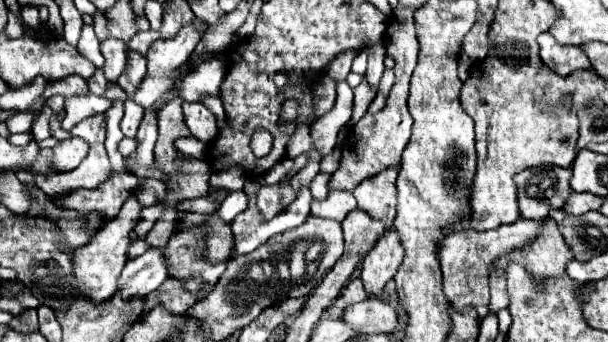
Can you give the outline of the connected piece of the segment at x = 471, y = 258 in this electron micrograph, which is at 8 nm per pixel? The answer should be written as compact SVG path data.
M518 218L512 224L500 226L496 230L468 230L468 232L456 232L446 236L440 242L440 264L442 264L442 274L444 274L444 294L456 308L466 308L472 306L478 310L478 316L484 318L488 314L488 266L498 258L504 256L528 242L532 242L538 232L540 232L542 222L536 220L526 220Z

